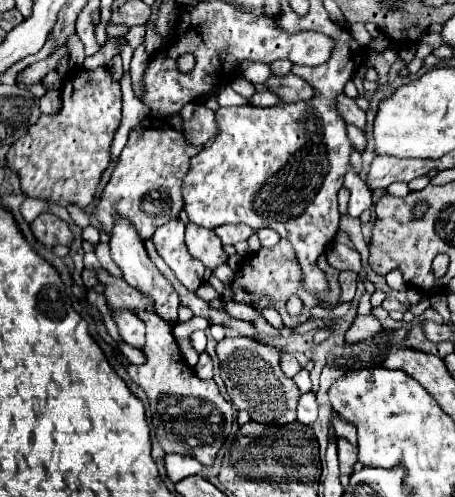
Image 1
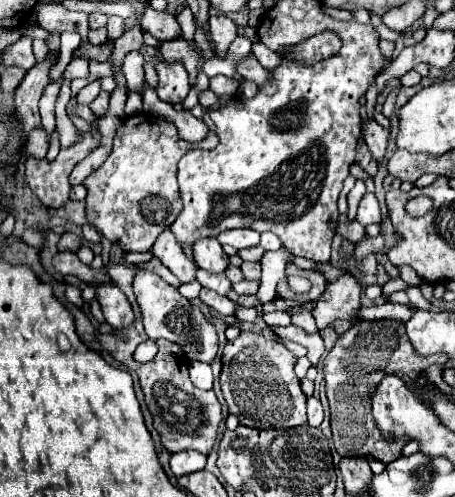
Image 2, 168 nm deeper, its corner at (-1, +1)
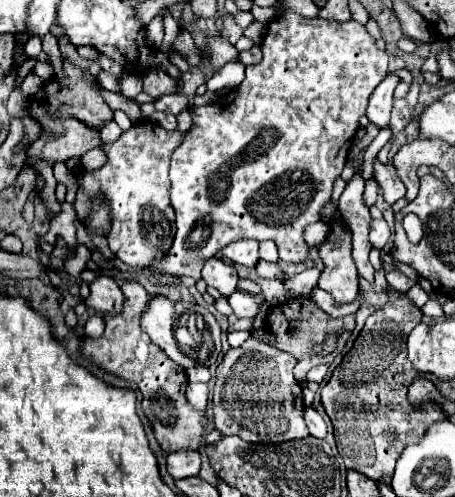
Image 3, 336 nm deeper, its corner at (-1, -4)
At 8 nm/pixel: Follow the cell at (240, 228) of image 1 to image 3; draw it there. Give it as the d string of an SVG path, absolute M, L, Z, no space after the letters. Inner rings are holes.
M237 240L223 248L223 256L243 264L243 266L257 266L259 262L259 242L257 240Z

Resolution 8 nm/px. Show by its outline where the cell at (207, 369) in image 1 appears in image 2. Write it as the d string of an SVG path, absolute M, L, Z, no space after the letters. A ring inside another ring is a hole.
M135 267L133 291L135 291L137 303L141 307L143 325L145 325L145 331L147 331L149 339L153 339L153 341L155 339L167 339L167 341L179 343L183 353L189 359L197 359L197 361L203 361L203 363L211 363L215 359L215 353L217 353L215 329L205 319L203 311L195 303L191 303L185 297L181 297L179 291L171 289L171 285L165 283L157 273L147 271L143 267Z

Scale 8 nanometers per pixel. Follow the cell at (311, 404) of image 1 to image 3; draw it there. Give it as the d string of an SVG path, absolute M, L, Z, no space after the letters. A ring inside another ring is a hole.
M311 406L305 410L305 422L307 422L307 428L309 428L311 436L315 436L315 438L325 438L325 434L327 434L325 420L323 420L321 414L319 414L317 410L313 410Z

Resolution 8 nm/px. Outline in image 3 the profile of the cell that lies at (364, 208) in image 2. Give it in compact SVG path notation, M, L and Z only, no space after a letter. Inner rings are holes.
M373 220L371 222L371 228L369 228L369 240L371 240L371 246L377 248L377 250L383 250L389 242L389 236L391 236L391 230L387 226L385 220Z

